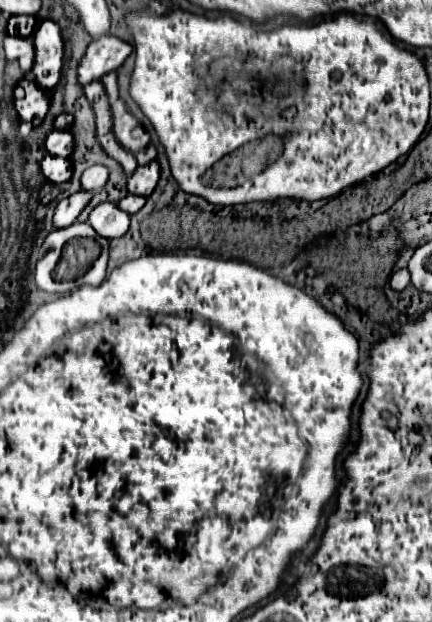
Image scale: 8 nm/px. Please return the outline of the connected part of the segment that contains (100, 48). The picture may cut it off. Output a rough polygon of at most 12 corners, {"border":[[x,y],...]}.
{"border":[[112,35],[92,41],[78,65],[78,83],[118,69],[132,47]]}

